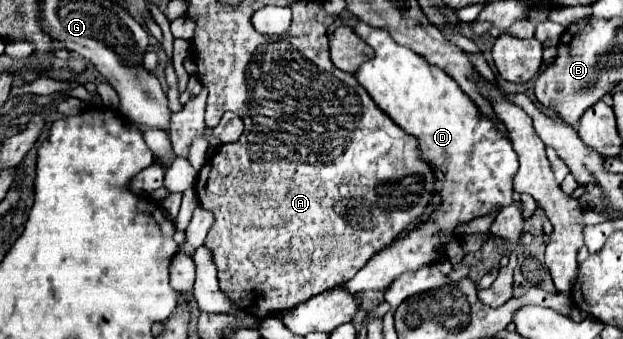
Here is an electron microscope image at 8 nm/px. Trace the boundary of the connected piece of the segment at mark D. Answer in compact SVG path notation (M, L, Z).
M357 22L355 32L375 50L375 58L365 62L355 76L375 104L399 128L417 140L419 158L433 166L433 194L439 196L441 204L441 208L435 210L427 222L421 222L403 238L397 238L379 250L349 282L343 284L349 292L365 292L385 290L399 274L417 270L433 264L437 258L443 258L445 246L457 238L457 226L479 216L493 214L503 206L515 204L512 196L513 176L519 162L511 148L511 140L503 136L497 126L485 118L485 114L479 110L475 112L475 102L441 68L429 64L423 56L411 52L409 48L399 46L389 32L381 28L371 28L365 22Z

